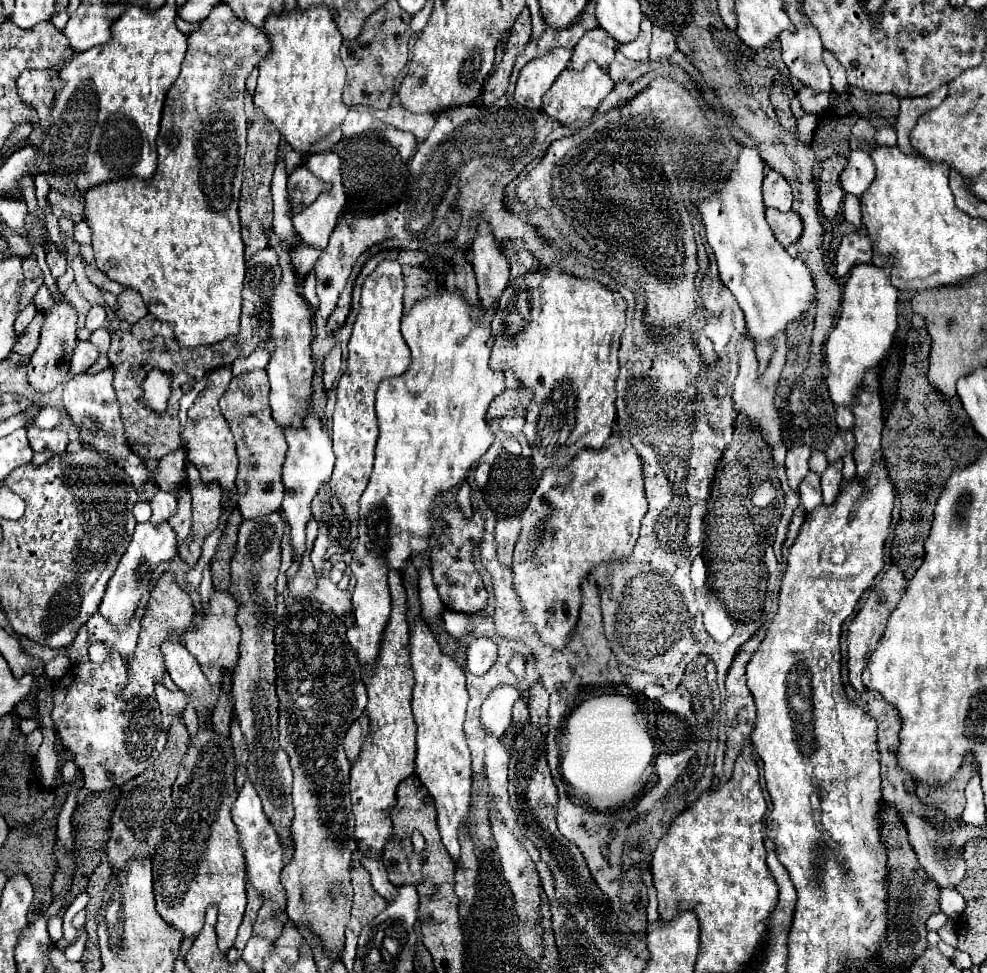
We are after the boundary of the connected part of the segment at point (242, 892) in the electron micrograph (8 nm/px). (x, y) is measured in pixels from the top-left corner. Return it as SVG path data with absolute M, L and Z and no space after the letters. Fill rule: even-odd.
M200 726L178 768L178 778L172 786L174 808L164 820L162 838L152 854L158 914L186 938L194 938L202 930L206 908L216 904L216 932L222 952L232 948L246 910L246 858L238 828L230 816L236 794L230 738L214 732L210 726Z

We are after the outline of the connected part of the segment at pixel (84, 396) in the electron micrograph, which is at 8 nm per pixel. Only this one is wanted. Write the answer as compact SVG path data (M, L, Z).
M108 366L102 372L94 376L78 374L74 380L70 380L62 394L64 408L68 410L70 418L80 430L80 440L84 444L90 444L96 452L108 454L114 460L124 460L128 450L128 440L124 438L124 426L120 422L120 404L114 390L114 368Z

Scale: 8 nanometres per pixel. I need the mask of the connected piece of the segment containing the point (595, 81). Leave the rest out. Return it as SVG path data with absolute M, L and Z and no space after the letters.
M588 62L584 70L574 72L574 70L564 70L564 74L560 74L560 78L556 78L556 82L552 84L552 90L548 90L544 94L542 100L542 110L558 120L560 124L572 128L572 130L580 130L580 126L584 126L598 110L598 106L602 104L602 100L612 92L614 82L608 76L606 70L602 70L596 62Z

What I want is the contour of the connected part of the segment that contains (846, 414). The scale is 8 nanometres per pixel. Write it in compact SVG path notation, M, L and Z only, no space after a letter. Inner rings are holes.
M838 406L836 408L836 422L838 422L838 428L840 430L848 430L854 426L854 416L852 416L852 410L848 406Z

